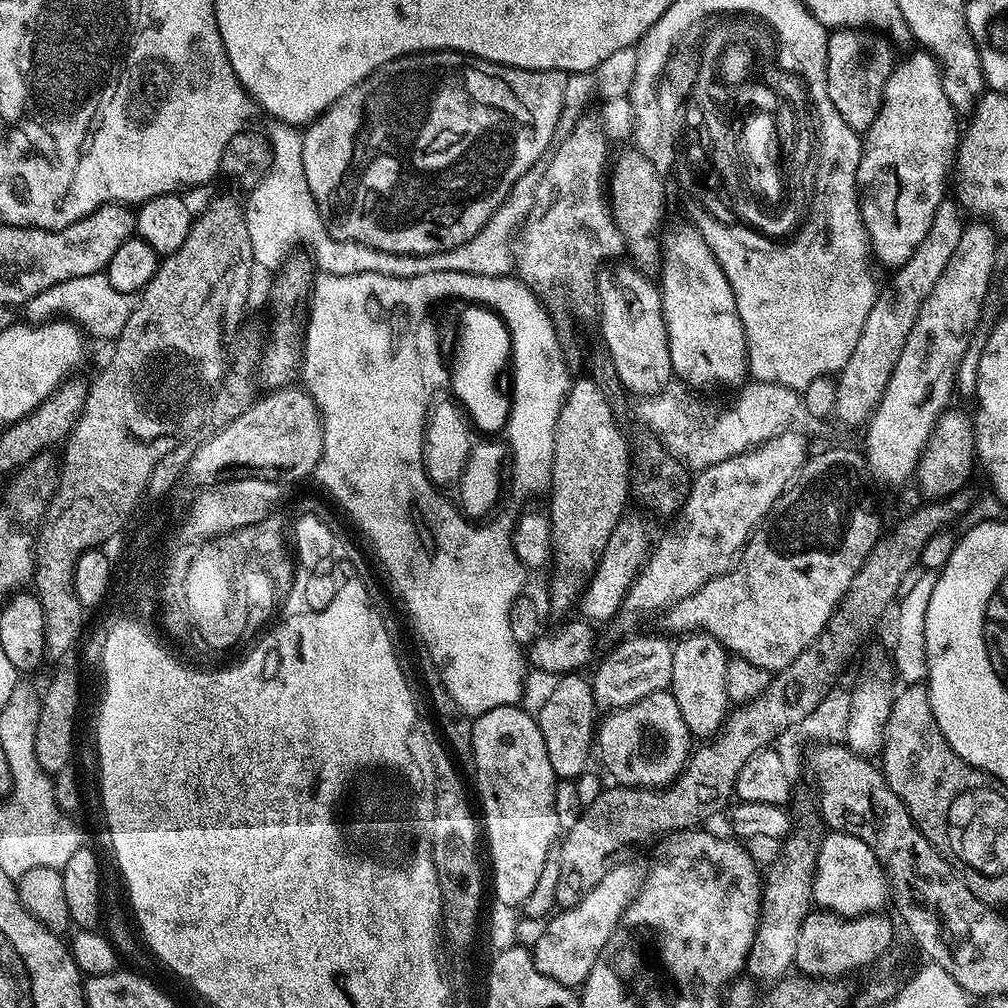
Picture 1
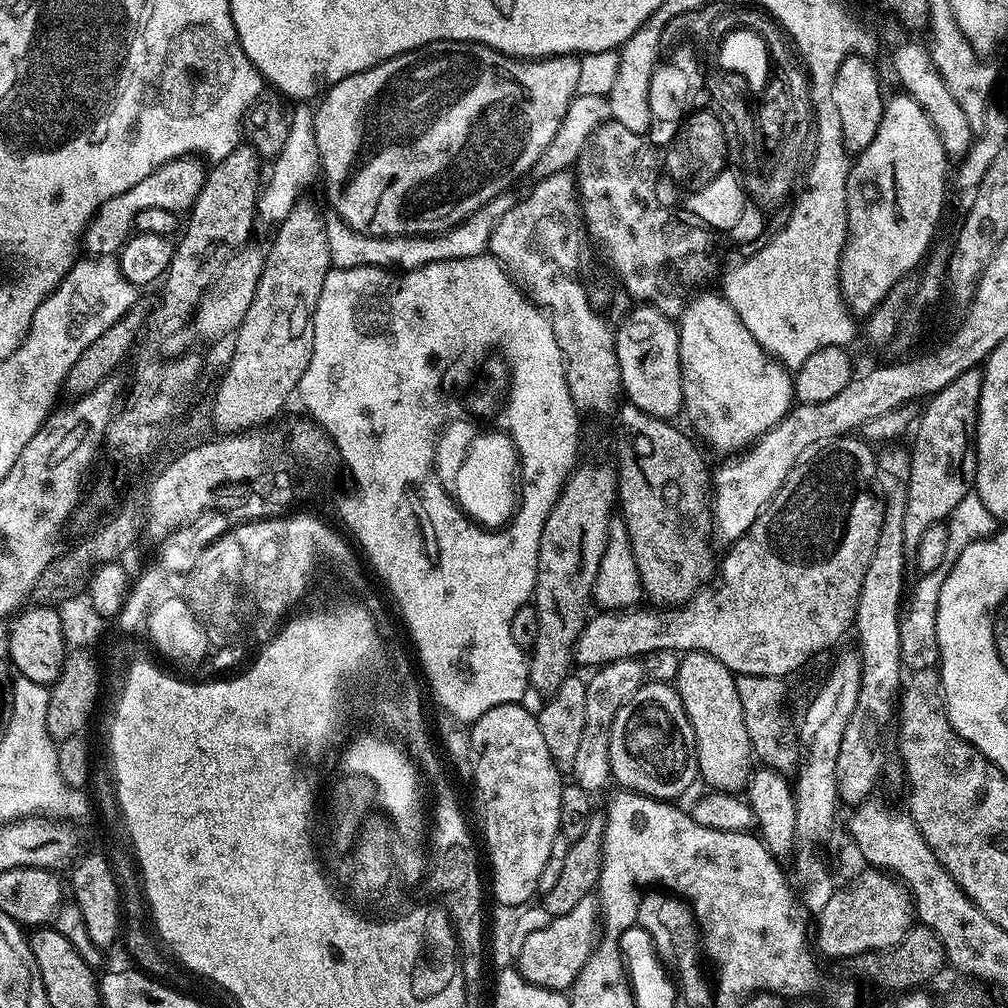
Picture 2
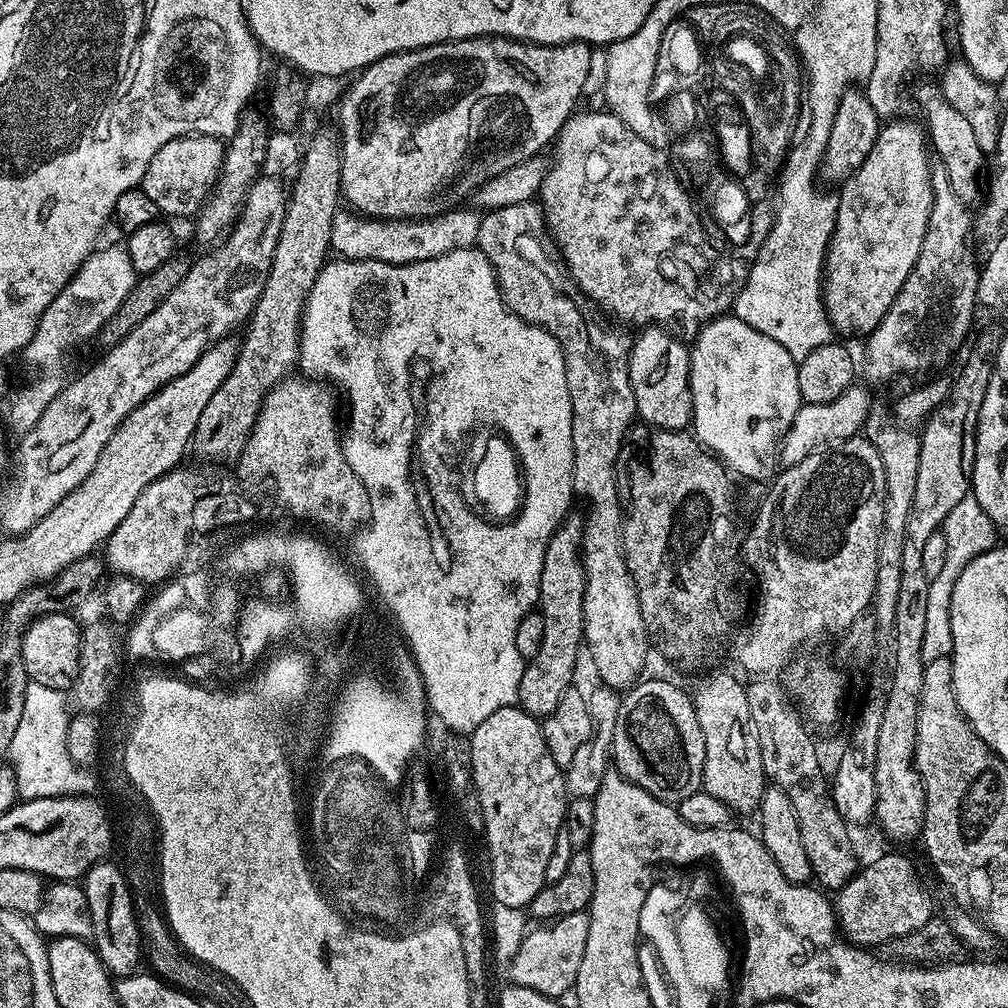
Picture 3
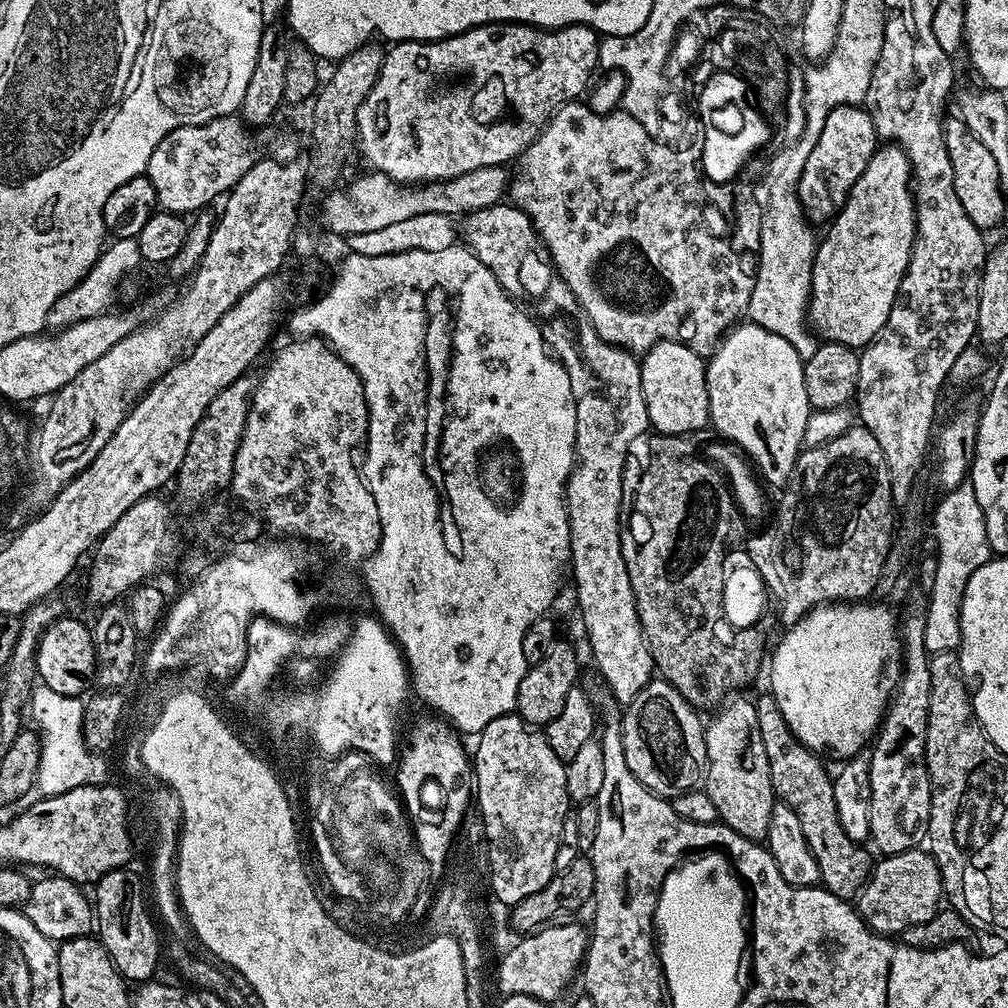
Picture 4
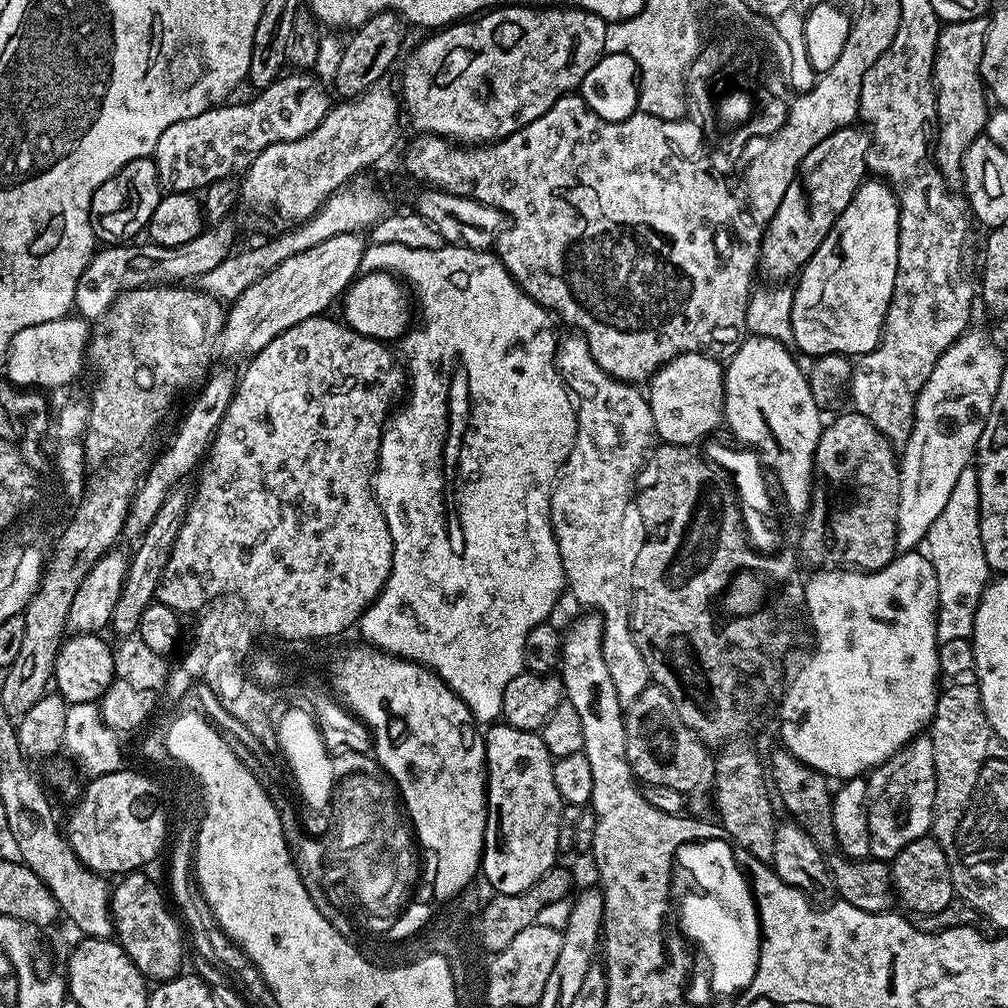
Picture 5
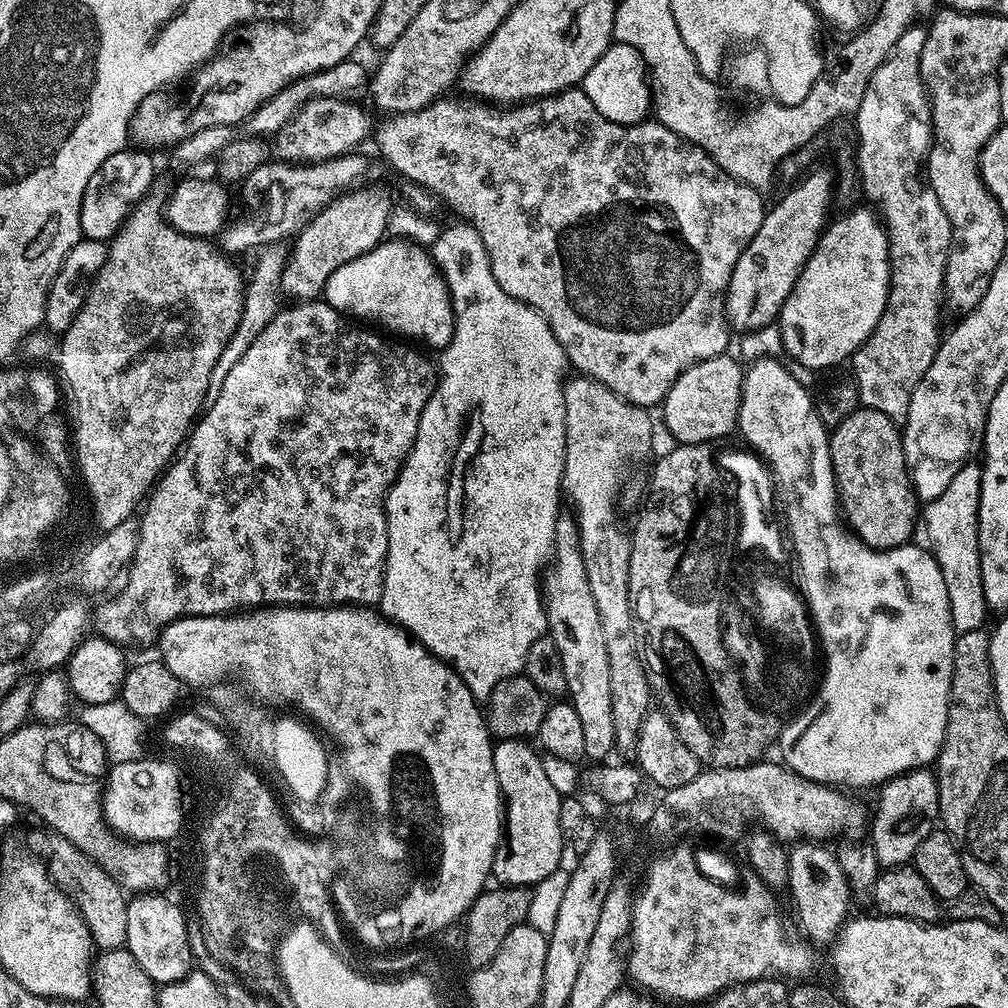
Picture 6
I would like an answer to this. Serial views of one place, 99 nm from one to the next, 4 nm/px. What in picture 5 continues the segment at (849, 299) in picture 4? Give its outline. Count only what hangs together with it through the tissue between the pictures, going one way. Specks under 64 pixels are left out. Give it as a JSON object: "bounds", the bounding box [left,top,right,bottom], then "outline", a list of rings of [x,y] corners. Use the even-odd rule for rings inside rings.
{"bounds":[792,178,900,358],"outline":[[[879,178],[865,179],[850,206],[842,210],[830,234],[826,234],[822,246],[814,250],[814,254],[800,269],[792,293],[792,344],[797,349],[800,347],[809,358],[824,355],[859,358],[878,346],[898,270],[899,217],[900,207],[891,186]]]}

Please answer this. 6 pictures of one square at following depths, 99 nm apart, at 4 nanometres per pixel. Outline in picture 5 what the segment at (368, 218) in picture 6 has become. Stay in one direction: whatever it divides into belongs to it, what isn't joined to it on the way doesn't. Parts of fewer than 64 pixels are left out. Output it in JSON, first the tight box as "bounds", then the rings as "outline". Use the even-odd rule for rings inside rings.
{"bounds":[218,232,366,360],"outline":[[[359,232],[334,234],[334,238],[326,238],[326,242],[318,242],[318,246],[310,246],[310,250],[302,250],[302,254],[294,254],[294,258],[286,258],[282,266],[270,270],[254,286],[246,289],[238,299],[231,301],[224,318],[224,329],[218,341],[219,355],[229,356],[236,360],[239,356],[251,358],[261,352],[278,334],[290,330],[290,326],[298,326],[298,322],[306,322],[306,318],[314,318],[329,311],[332,303],[339,301],[348,290],[348,285],[356,279],[361,271],[360,263],[366,247],[366,240]]]}

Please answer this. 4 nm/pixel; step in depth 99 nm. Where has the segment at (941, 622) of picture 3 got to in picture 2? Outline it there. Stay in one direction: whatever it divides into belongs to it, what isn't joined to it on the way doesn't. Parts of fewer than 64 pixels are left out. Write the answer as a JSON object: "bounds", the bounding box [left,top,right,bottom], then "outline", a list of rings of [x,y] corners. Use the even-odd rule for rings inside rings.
{"bounds":[900,490,1002,673],"outline":[[[973,490],[966,494],[966,498],[962,498],[962,502],[958,502],[958,506],[954,506],[954,510],[947,518],[946,527],[948,533],[944,536],[944,557],[941,558],[940,565],[930,569],[913,588],[911,585],[906,607],[900,618],[900,663],[909,673],[936,668],[939,665],[936,619],[938,618],[938,594],[942,594],[942,582],[946,582],[954,562],[958,562],[966,546],[996,535],[1002,524],[994,518],[994,514],[990,514],[990,510],[986,510],[982,498]]]}

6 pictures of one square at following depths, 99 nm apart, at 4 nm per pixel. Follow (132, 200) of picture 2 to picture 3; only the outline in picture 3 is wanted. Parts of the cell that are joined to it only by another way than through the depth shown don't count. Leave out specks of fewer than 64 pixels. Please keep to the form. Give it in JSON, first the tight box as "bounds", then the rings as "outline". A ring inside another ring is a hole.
{"bounds":[142,135,225,217],"outline":[[[194,135],[174,138],[166,142],[166,146],[162,146],[162,150],[154,154],[154,158],[150,158],[142,181],[142,191],[146,194],[146,198],[150,198],[150,202],[159,206],[165,217],[195,217],[216,184],[224,152],[225,145],[214,136]]]}

